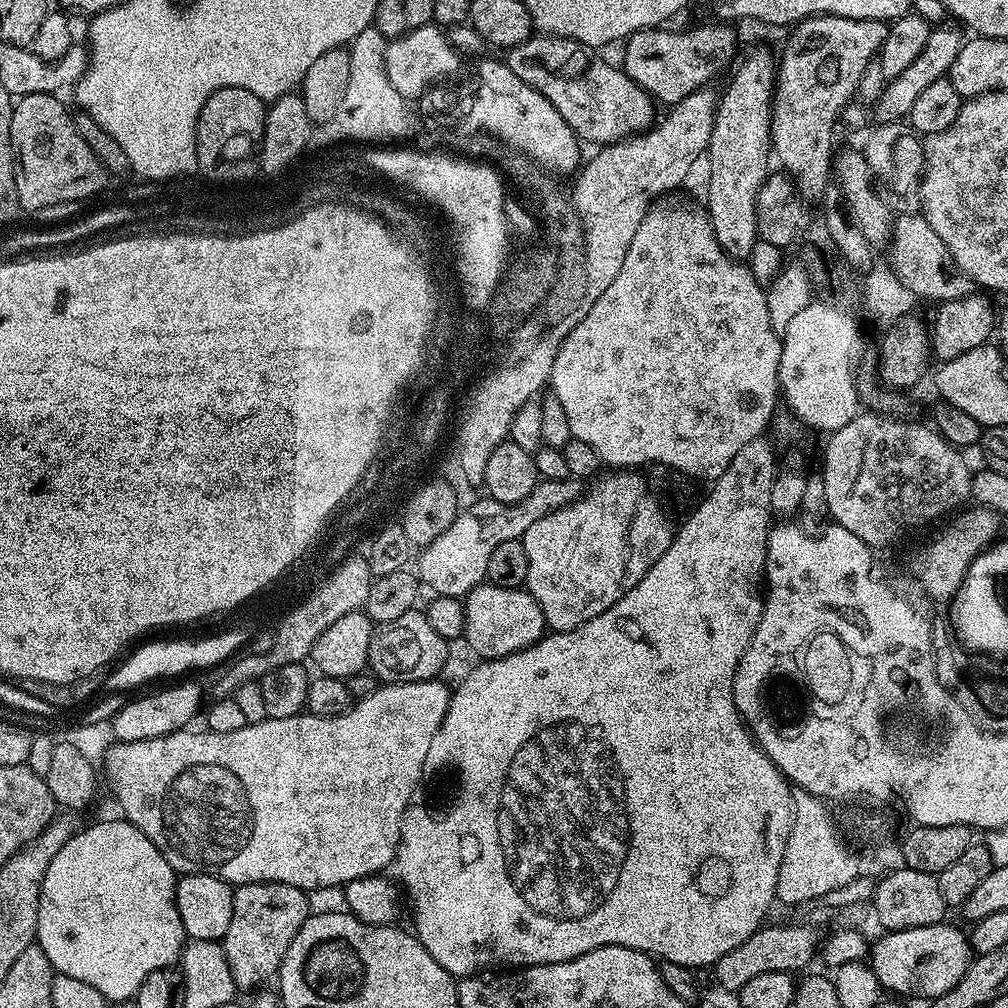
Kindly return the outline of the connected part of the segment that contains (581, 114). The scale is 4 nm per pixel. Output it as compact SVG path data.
M533 34L526 42L507 49L506 62L526 86L538 90L562 114L562 118L576 132L581 141L589 140L592 146L614 144L617 140L627 140L630 136L648 131L657 119L652 96L642 86L632 81L623 67L607 64L593 49L582 46L577 40L567 40L561 36Z

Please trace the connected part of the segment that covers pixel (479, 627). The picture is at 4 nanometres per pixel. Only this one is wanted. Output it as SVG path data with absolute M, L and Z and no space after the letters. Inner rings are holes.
M483 582L472 592L469 592L464 600L464 634L463 643L468 643L468 648L474 655L480 656L481 661L497 660L503 656L514 654L518 650L528 648L531 644L536 644L546 635L546 625L544 615L534 602L534 598L524 588L503 588L493 584Z

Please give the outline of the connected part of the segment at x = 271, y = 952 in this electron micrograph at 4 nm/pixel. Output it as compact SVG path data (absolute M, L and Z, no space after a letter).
M258 882L239 885L233 891L232 897L234 914L230 918L230 926L222 943L237 989L241 993L251 993L267 985L264 983L279 973L282 958L290 942L294 942L294 934L298 934L302 922L306 922L310 914L310 896L298 886L282 882Z

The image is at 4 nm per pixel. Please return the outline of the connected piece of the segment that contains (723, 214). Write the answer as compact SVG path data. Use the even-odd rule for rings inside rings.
M756 48L748 57L745 58L744 62L741 64L740 69L737 70L736 74L733 76L732 81L729 82L728 86L721 93L718 100L718 105L716 107L716 122L714 124L714 130L710 136L710 142L708 143L708 150L706 153L706 161L708 160L708 168L712 173L708 176L708 204L706 203L706 211L710 222L714 226L715 237L718 238L719 245L722 246L725 253L731 256L732 259L737 259L739 261L745 261L749 259L753 252L753 246L759 243L758 235L758 222L760 221L760 214L758 211L758 194L762 190L762 186L766 182L766 178L770 174L770 167L768 168L768 156L773 155L772 151L772 102L774 99L774 93L776 91L776 73L778 71L778 60L774 55L772 57L772 52L768 48Z

